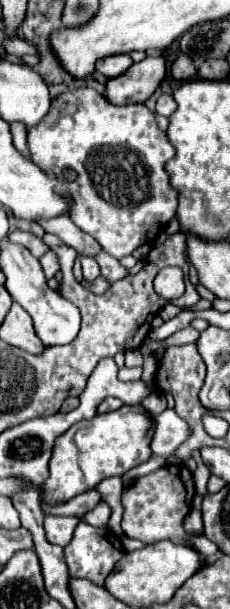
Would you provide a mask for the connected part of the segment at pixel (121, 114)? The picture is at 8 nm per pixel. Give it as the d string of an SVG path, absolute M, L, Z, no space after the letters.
M78 88L74 92L64 92L52 100L52 106L34 130L28 130L28 148L34 164L56 176L58 192L68 192L72 196L72 206L68 216L76 226L88 232L98 244L114 258L124 258L132 254L138 246L156 240L158 232L170 222L178 208L178 190L170 184L170 176L164 164L174 156L174 146L170 144L166 132L156 124L156 114L144 104L114 106L104 100L92 88Z

